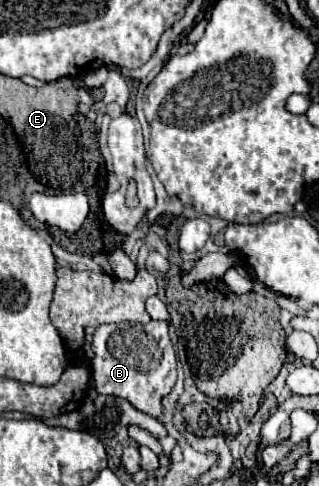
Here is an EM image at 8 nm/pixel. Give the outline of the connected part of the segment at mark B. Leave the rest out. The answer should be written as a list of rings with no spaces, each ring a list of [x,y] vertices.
[[[149,321],[145,325],[131,323],[125,329],[119,325],[99,325],[91,343],[95,353],[91,365],[97,393],[127,399],[135,409],[159,417],[161,399],[173,389],[177,379],[177,359],[167,327],[167,321]]]

